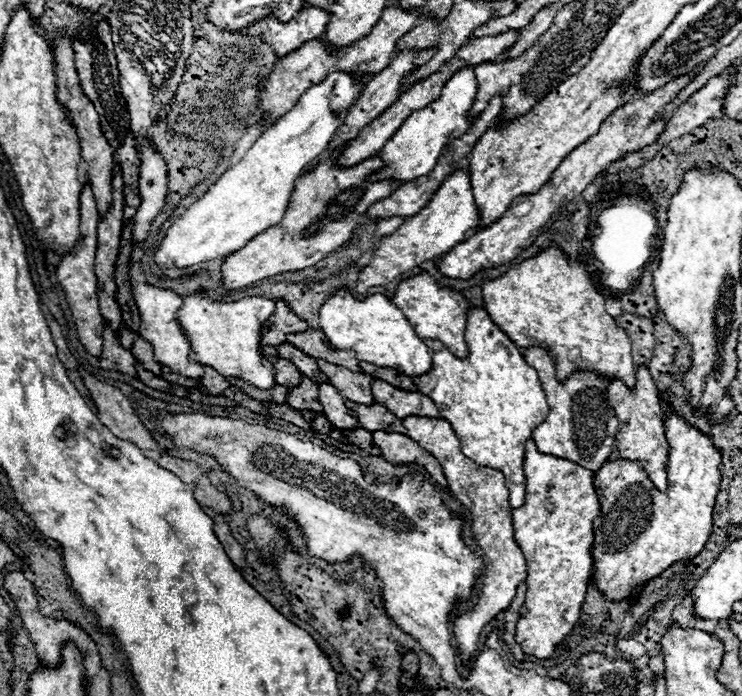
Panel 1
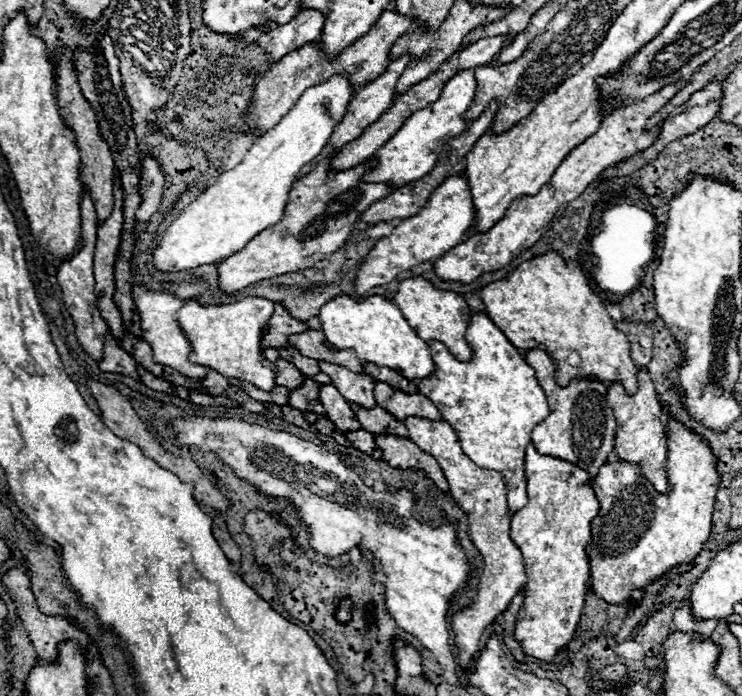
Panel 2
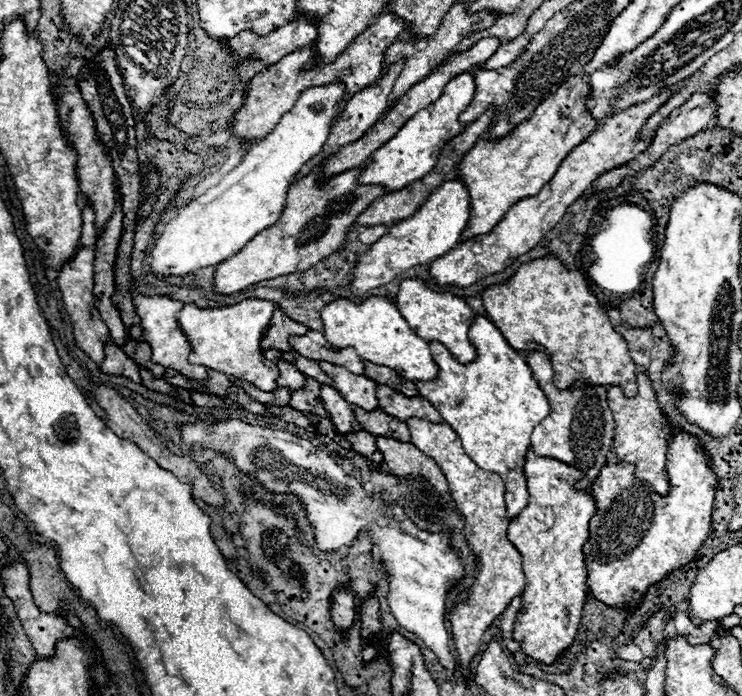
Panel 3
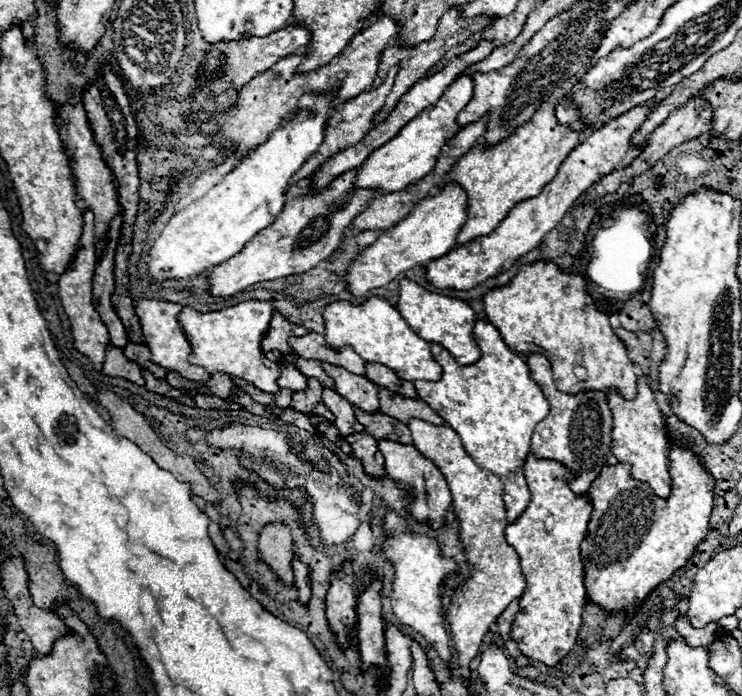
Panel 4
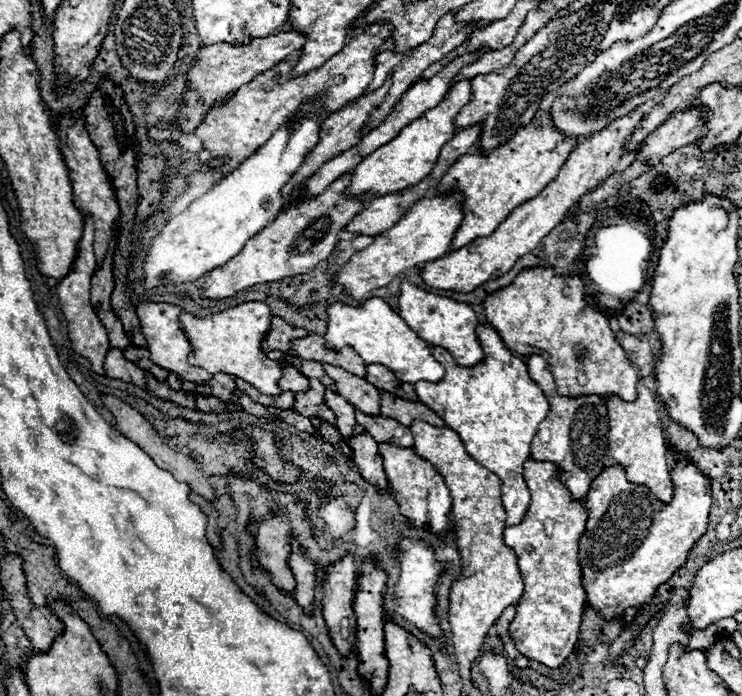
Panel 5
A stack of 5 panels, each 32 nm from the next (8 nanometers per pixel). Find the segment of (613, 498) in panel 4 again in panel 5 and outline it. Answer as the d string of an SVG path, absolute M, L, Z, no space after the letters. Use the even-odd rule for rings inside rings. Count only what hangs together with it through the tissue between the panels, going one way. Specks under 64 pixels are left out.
M672 452L672 458L674 464L670 468L670 474L672 474L674 494L668 504L660 502L648 488L630 482L626 478L626 468L620 464L604 468L586 494L586 506L590 510L590 518L586 524L586 532L580 538L578 558L582 564L582 576L584 576L582 584L586 590L586 600L604 618L614 618L622 614L626 608L640 608L642 604L648 604L654 596L654 590L686 564L692 546L706 534L710 506L712 506L710 478L704 476L694 464L690 464L678 452Z

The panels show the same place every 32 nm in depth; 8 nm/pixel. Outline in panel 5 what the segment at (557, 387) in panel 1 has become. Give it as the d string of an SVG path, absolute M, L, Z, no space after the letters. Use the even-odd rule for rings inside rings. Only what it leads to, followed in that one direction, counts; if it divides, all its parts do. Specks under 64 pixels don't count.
M534 354L528 356L528 372L530 378L542 388L542 392L546 394L548 402L550 402L550 412L548 416L542 420L542 424L538 424L536 428L536 436L532 438L532 458L534 460L546 460L546 462L554 462L562 468L562 482L570 488L572 496L584 498L586 492L590 490L590 482L602 472L604 468L604 460L608 456L608 408L606 402L596 396L580 396L580 398L568 398L568 396L560 396L556 392L556 384L550 372L550 364Z

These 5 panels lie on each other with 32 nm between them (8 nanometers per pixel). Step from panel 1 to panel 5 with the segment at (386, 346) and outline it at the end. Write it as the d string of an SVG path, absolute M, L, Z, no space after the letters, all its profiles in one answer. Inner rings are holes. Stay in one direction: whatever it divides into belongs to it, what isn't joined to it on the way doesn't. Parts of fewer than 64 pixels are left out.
M370 298L360 306L348 306L344 302L334 302L326 310L326 342L330 348L342 348L352 346L358 356L366 364L382 364L402 380L402 382L440 382L444 376L444 368L438 360L434 360L428 342L416 336L414 330L400 318L398 312L394 312L382 298Z

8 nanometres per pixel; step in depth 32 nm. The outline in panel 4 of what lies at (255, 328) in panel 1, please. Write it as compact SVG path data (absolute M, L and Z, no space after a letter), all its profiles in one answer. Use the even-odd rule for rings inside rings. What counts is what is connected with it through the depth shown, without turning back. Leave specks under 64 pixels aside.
M246 300L230 308L222 308L216 312L196 312L190 306L184 306L178 314L178 322L190 340L192 354L190 364L204 366L208 372L224 372L236 378L242 378L258 390L266 390L270 394L278 392L276 380L280 378L280 368L276 362L268 360L260 348L262 334L266 334L270 326L270 318L274 314L274 308L270 302L262 300Z

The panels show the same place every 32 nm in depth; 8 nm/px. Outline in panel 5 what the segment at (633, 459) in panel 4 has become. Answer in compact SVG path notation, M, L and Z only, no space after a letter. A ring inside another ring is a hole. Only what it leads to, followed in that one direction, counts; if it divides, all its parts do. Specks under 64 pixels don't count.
M644 378L638 380L638 398L634 402L624 402L618 396L608 398L608 412L610 412L610 456L618 462L628 466L626 476L630 482L646 484L652 494L662 500L670 502L672 498L672 480L670 480L670 466L668 466L668 446L664 440L662 420L660 420L660 406L654 400L654 392L644 386Z

